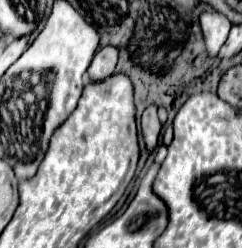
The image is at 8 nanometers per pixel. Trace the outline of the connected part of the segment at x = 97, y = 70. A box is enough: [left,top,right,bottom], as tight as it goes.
[88,46,118,82]

